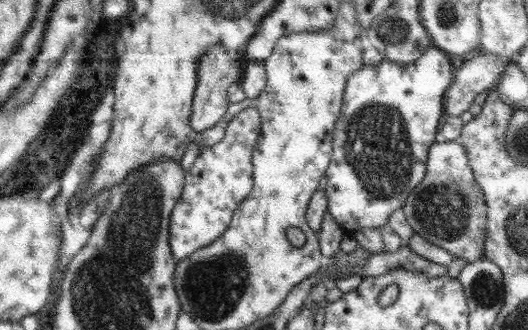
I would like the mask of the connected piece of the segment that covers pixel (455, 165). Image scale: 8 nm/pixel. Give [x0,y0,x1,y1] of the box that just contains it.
[402,141,487,263]

